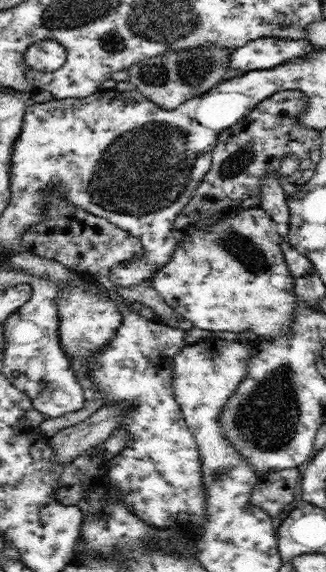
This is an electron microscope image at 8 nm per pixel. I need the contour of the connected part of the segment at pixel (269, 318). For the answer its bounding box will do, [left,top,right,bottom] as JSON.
[152,206,297,339]

